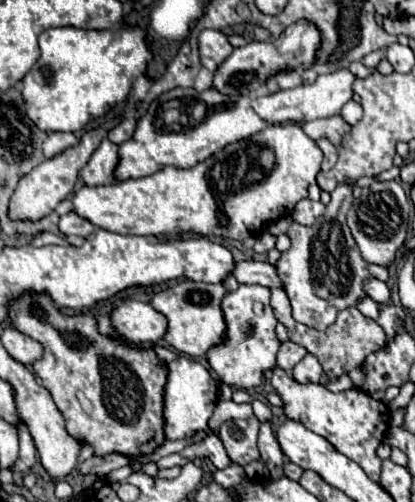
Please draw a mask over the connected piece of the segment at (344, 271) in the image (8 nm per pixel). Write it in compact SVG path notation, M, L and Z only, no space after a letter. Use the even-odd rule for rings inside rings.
M339 183L331 191L331 201L327 203L325 215L315 225L307 227L301 223L293 223L287 231L291 247L281 253L281 259L275 265L283 281L283 289L291 299L293 319L317 331L325 331L329 325L335 323L339 311L355 307L363 297L367 297L363 283L371 279L371 273L365 259L357 251L357 245L345 223L345 215L353 203L351 189L353 185ZM319 289L323 289L323 293Z

